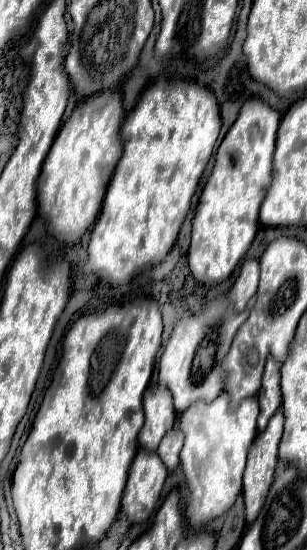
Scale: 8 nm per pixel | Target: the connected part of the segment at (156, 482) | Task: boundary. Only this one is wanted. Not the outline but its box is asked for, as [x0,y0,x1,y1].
[121,450,167,524]

